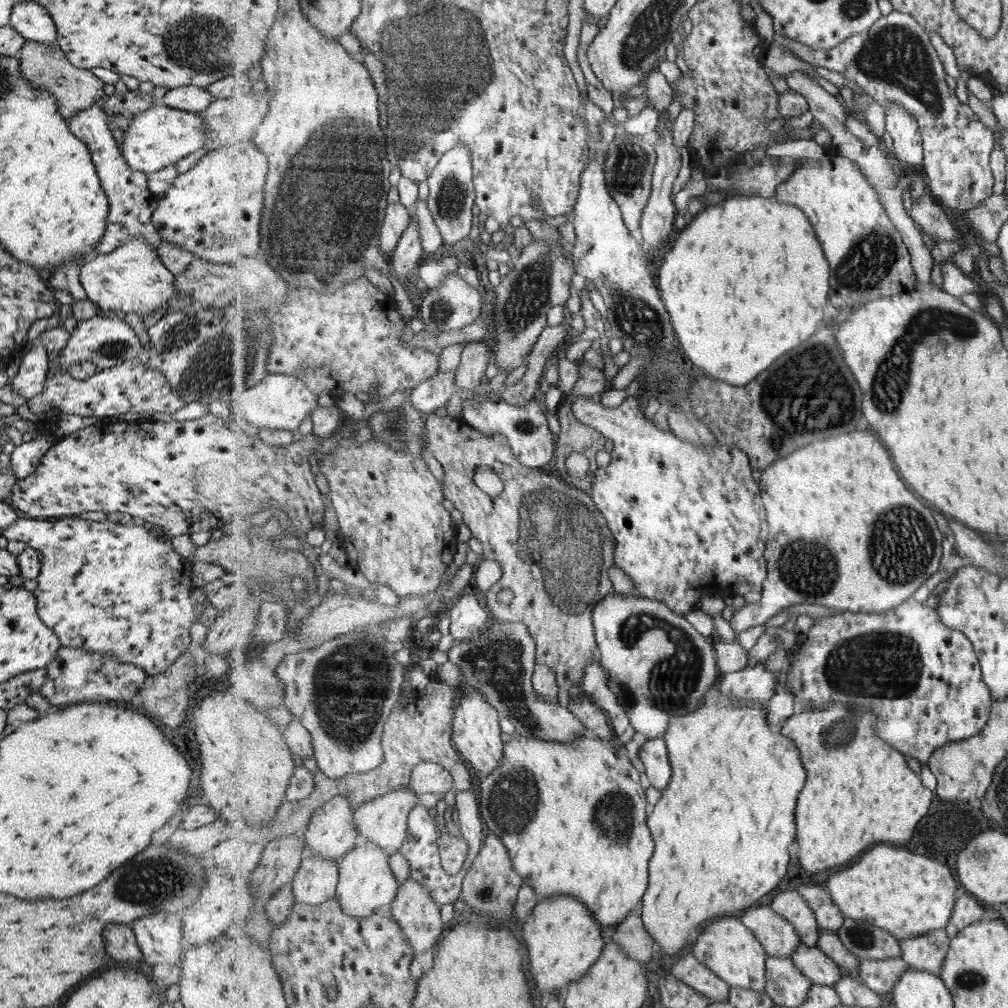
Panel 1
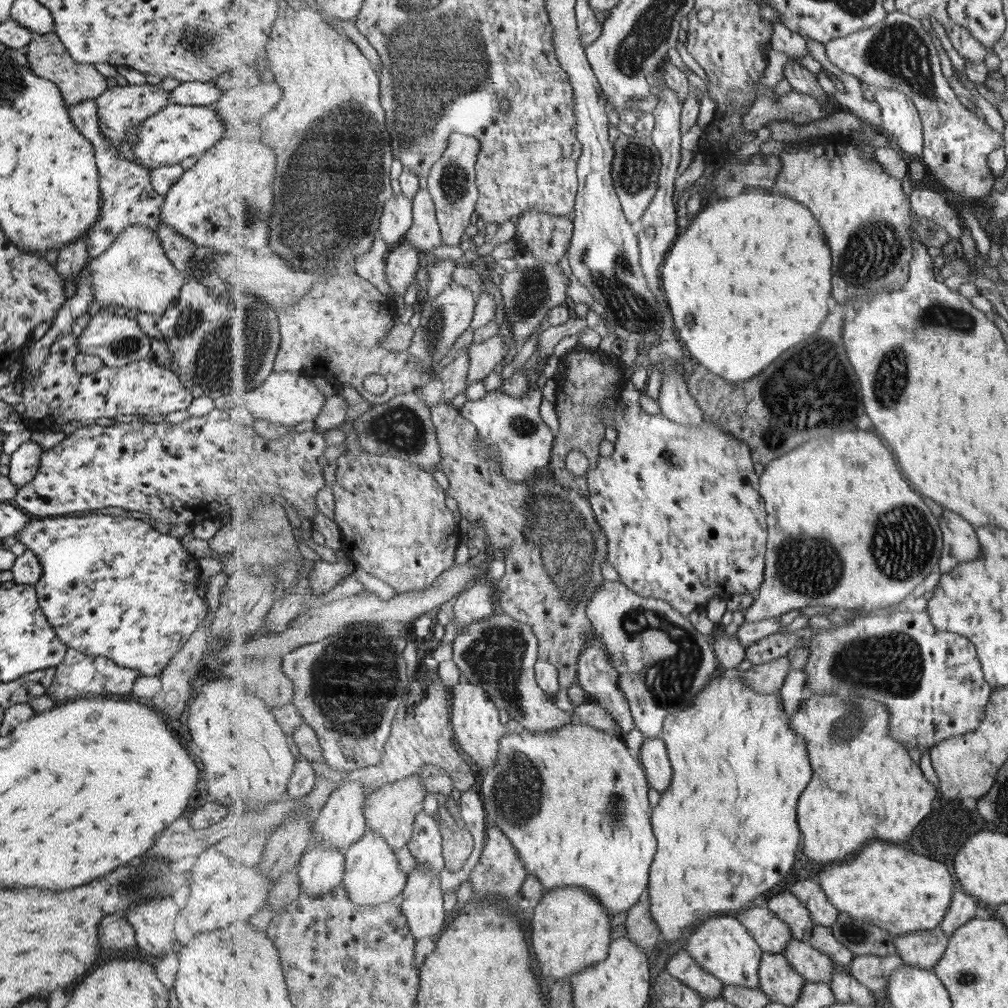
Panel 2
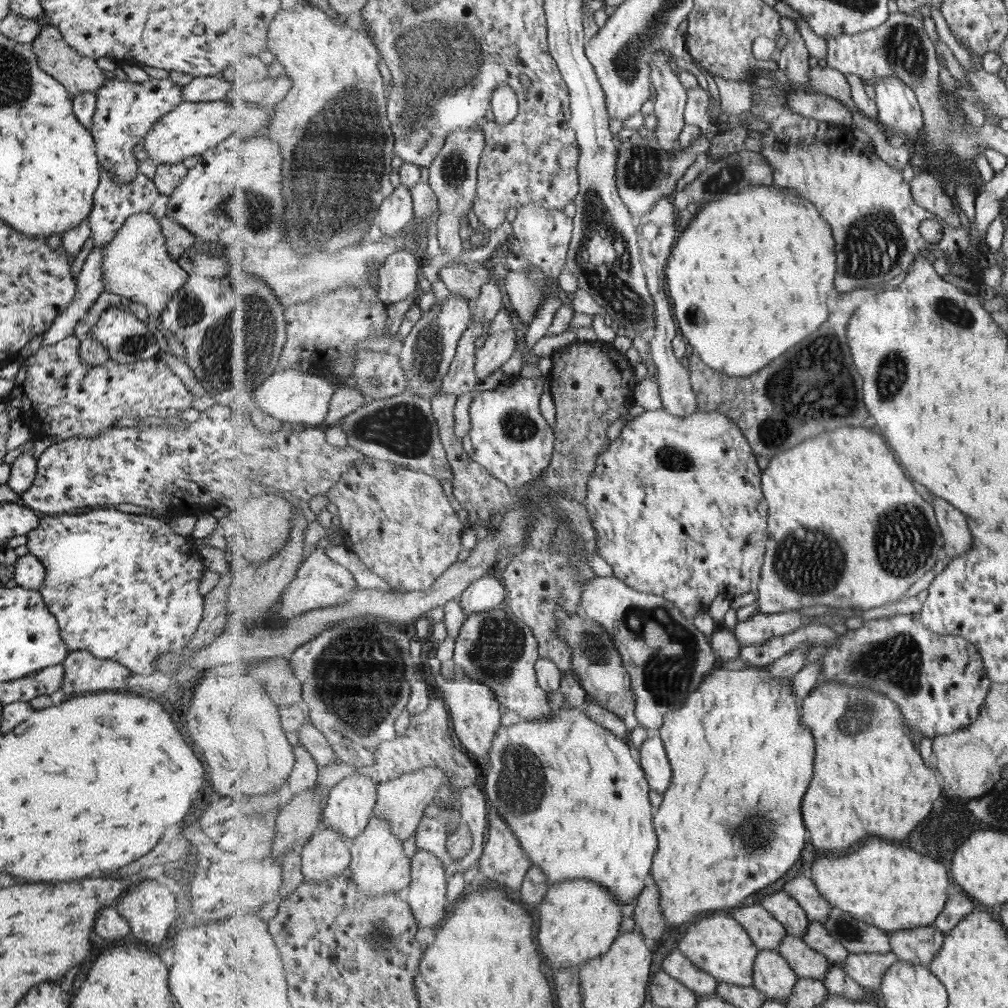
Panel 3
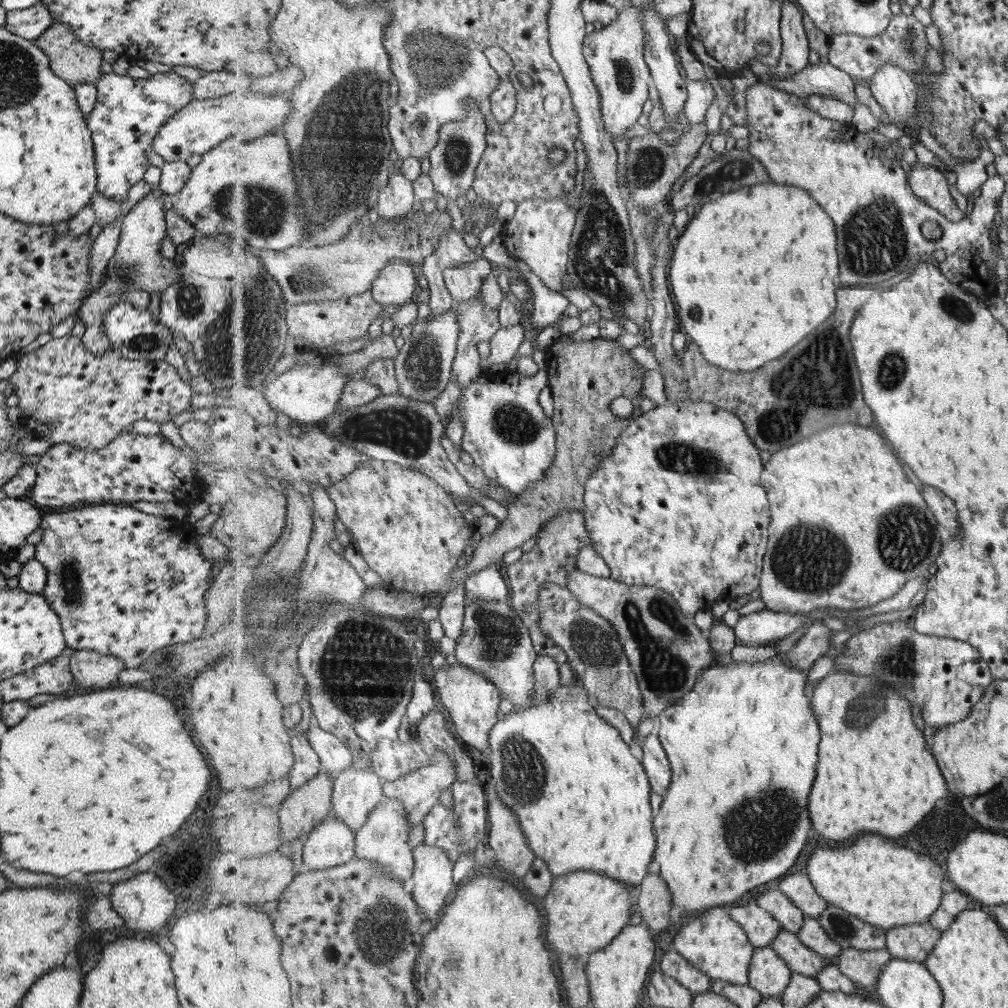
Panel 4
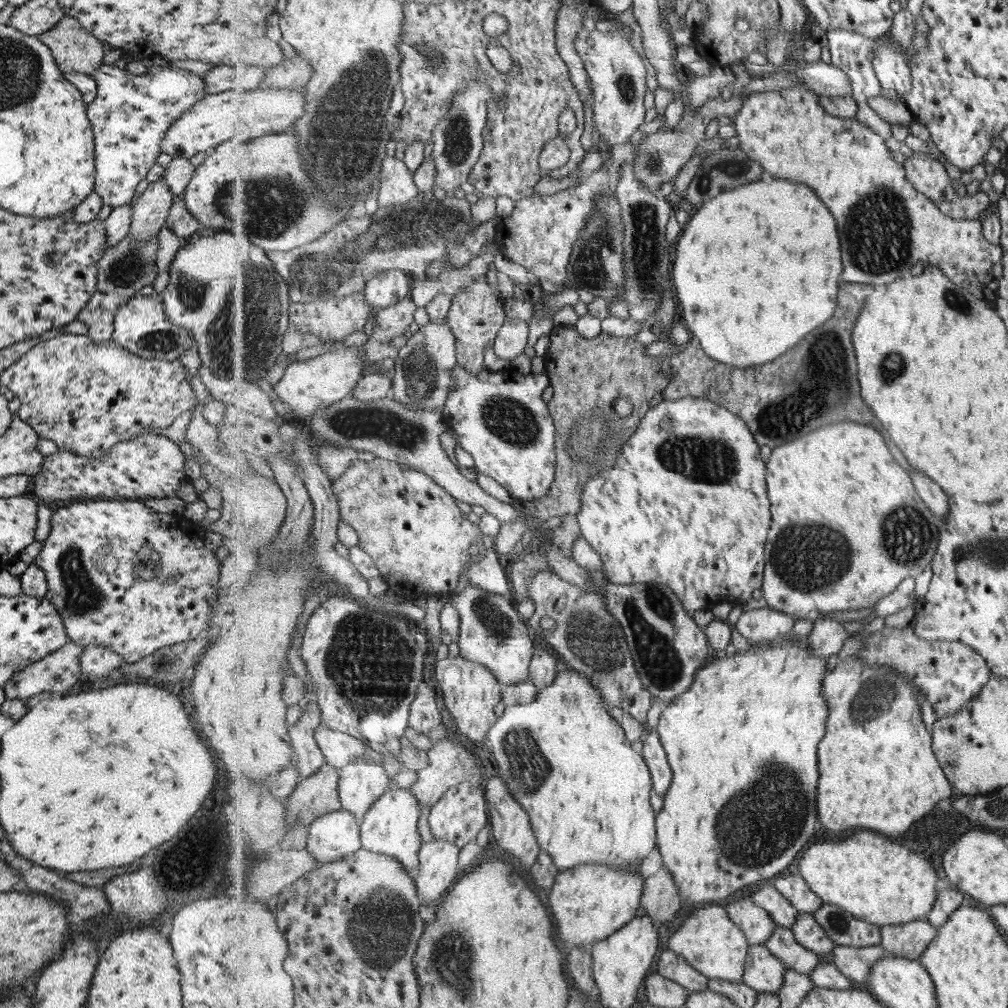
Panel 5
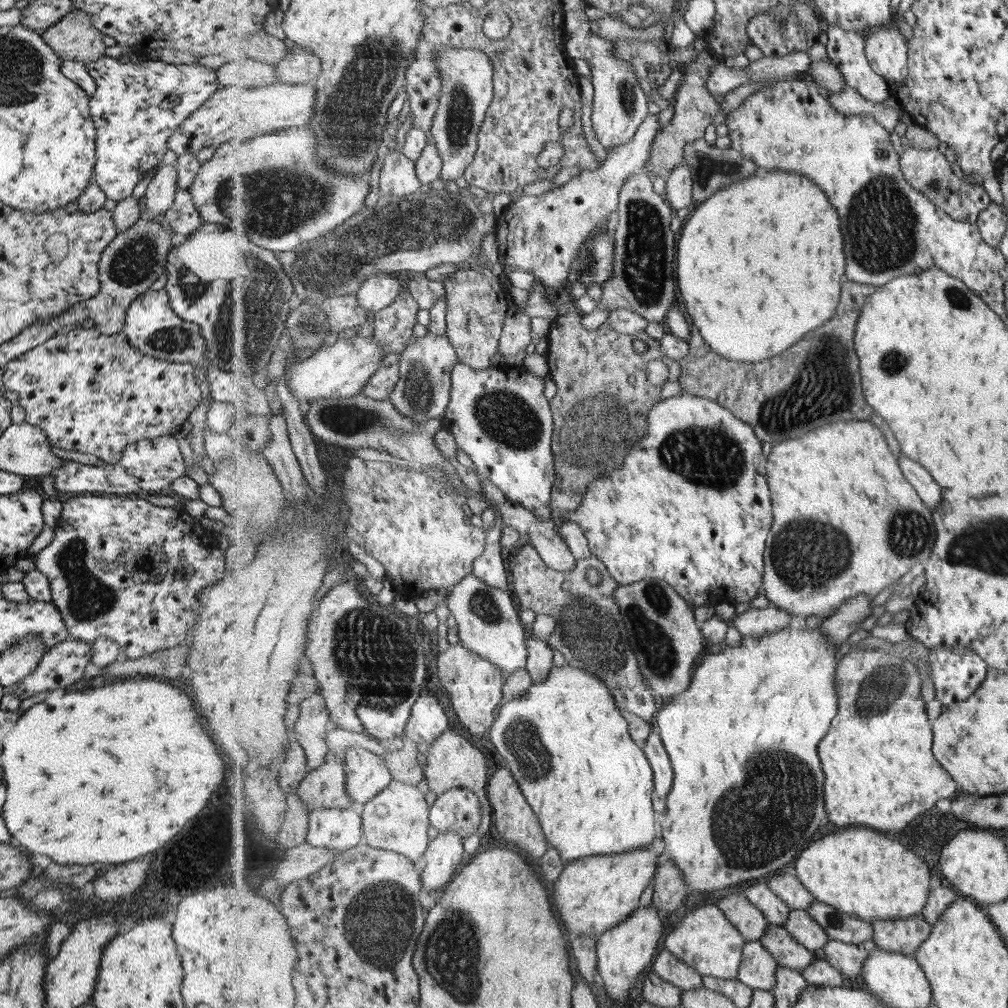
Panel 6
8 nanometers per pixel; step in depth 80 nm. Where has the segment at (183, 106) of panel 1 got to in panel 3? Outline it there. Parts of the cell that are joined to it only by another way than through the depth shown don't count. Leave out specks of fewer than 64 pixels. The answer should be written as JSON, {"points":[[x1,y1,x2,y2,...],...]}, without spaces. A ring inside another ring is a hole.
{"points":[[221,75,195,77,182,86,182,100,189,102,223,101,235,86]]}

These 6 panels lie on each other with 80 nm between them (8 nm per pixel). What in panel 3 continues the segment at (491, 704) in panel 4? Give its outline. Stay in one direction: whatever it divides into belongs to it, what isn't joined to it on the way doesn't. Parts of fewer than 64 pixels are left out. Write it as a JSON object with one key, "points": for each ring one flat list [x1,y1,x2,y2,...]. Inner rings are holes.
{"points":[[439,673,435,677,434,686,438,687,445,704,454,716,453,728,460,742,473,754,473,757,489,757,494,743,493,739,501,726,501,708,499,708,495,691,490,686,459,673,452,679,446,679]]}

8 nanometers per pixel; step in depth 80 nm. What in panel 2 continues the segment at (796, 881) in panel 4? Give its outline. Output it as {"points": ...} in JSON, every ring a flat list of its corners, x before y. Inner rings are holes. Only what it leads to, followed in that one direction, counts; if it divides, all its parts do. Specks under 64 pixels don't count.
{"points":[[803,880,803,882,797,882,789,891,810,910,811,918,817,925,827,928,835,926,840,910,831,905,829,897,819,882]]}

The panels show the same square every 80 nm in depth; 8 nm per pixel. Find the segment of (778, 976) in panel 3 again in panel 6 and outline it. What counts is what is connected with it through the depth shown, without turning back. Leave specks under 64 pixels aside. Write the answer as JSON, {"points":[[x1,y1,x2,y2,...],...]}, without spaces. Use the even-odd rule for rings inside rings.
{"points":[[749,941,744,946,744,957,738,979,753,989,772,991,777,984,780,964,761,941]]}

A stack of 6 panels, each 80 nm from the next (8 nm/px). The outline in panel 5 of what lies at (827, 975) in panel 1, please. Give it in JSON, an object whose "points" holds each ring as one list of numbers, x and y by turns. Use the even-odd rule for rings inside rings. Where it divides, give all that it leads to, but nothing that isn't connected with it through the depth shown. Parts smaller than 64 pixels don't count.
{"points":[[780,925,766,945,777,958,785,963,787,968,806,975,811,974,817,965,825,960,824,957,797,941,792,929]]}

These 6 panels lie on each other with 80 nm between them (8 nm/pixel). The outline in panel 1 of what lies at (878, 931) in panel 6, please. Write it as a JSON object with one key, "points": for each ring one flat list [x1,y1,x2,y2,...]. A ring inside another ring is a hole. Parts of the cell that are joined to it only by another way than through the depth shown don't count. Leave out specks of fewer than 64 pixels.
{"points":[[946,929,931,931,919,938,901,941,902,957,911,969,940,976,951,942]]}

